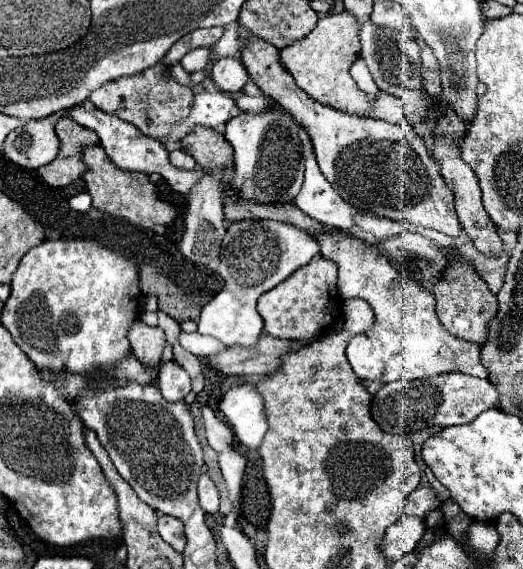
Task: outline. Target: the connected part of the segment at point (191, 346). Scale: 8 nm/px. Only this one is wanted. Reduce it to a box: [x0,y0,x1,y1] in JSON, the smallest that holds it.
[179,332,225,358]

